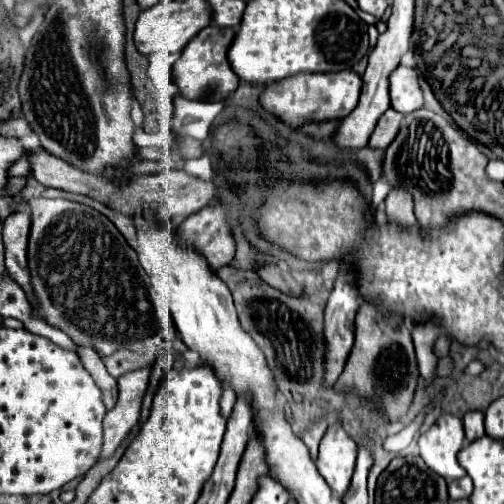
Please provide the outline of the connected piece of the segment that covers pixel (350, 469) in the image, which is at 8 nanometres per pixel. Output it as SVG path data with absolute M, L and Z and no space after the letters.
M338 424L330 426L320 442L320 454L316 460L318 472L340 498L348 494L348 486L354 474L356 450L356 442Z

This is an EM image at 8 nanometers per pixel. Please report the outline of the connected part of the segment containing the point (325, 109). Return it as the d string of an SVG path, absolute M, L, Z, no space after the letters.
M342 70L340 74L296 74L296 78L284 78L284 82L268 84L260 94L260 104L284 124L298 128L314 120L342 120L356 108L360 88L362 80L352 70Z

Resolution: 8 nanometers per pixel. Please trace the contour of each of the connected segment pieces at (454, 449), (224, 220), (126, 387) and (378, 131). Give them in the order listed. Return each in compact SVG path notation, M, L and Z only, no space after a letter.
M440 416L418 440L420 456L436 474L452 482L452 478L466 476L466 470L458 464L458 452L464 446L464 426L456 416Z
M224 204L206 206L204 210L184 218L178 230L186 244L192 244L204 254L212 270L218 270L234 260L236 240L232 236Z
M146 366L144 370L132 370L130 374L124 374L118 380L120 398L104 418L104 446L98 460L110 458L118 450L122 440L128 436L128 432L138 424L142 398L148 390L150 374L152 366Z
M392 108L386 110L384 116L380 116L380 120L378 120L378 124L376 124L376 128L374 128L372 136L370 136L368 146L370 148L384 150L394 140L394 136L398 134L398 128L400 128L400 120L402 118L404 118L404 114L392 110Z

